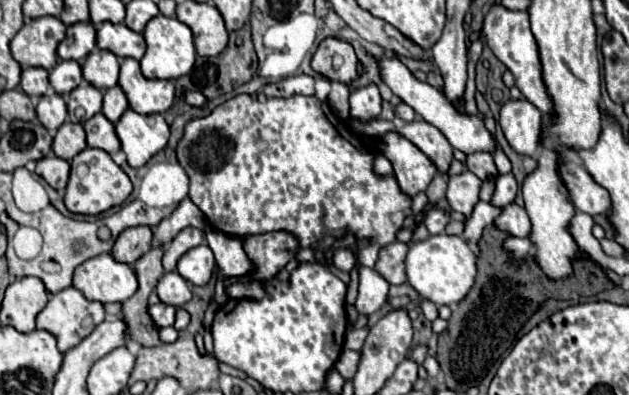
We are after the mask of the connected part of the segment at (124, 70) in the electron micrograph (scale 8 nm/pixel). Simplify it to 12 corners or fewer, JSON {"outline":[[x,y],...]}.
{"outline":[[123,59],[119,87],[137,113],[173,105],[171,81],[145,79],[137,59]]}

